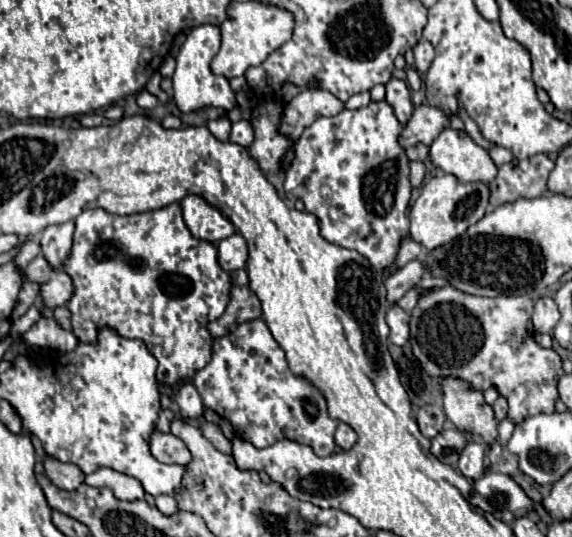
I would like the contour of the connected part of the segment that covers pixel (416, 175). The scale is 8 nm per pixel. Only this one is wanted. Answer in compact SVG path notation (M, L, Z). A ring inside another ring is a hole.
M416 161L416 163L410 163L410 183L412 187L420 187L422 185L422 179L424 179L424 163Z

